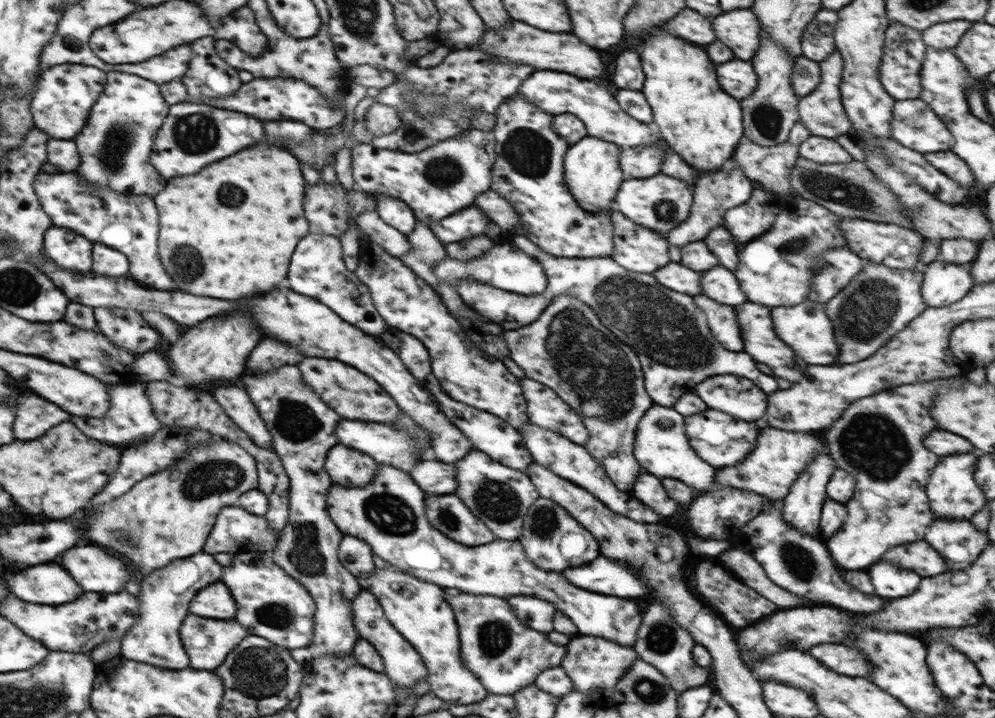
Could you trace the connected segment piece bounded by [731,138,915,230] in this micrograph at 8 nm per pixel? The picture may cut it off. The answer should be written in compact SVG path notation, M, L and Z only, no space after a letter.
M743 138L738 143L731 158L750 180L757 180L763 184L765 190L773 191L774 199L783 197L790 200L800 196L829 209L837 219L862 219L897 224L908 230L915 228L908 222L909 218L905 215L899 196L860 161L853 160L848 164L816 164L799 156L799 147L789 140L766 147L754 144L748 138Z

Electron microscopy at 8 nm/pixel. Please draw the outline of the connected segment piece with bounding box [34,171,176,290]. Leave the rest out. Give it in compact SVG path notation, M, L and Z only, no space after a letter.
M76 171L40 174L38 180L34 182L34 187L45 211L53 219L53 226L74 229L74 232L77 232L80 236L85 236L93 243L105 244L107 247L122 252L129 259L132 278L138 278L136 282L140 285L152 286L156 290L174 290L176 288L172 278L164 272L164 268L158 260L159 214L156 212L157 208L150 196L134 196L84 184Z

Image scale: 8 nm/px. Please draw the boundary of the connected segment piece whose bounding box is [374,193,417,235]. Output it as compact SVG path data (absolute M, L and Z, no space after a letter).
M384 193L374 194L374 196L377 198L376 211L386 224L405 235L413 232L417 220L414 218L414 211L408 208L403 200Z

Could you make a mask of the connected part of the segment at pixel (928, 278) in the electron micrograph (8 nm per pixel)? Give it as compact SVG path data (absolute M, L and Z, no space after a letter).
M935 260L922 270L921 295L928 307L938 308L958 302L975 285L968 265Z

